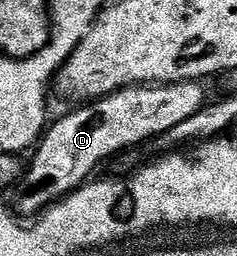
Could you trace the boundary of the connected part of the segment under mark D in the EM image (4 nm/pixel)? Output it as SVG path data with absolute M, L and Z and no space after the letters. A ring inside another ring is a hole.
M183 81L180 84L169 84L159 86L131 86L121 89L109 96L92 101L90 105L78 106L77 110L55 120L48 126L40 138L32 154L33 161L26 170L21 181L24 191L17 199L16 214L20 217L37 217L48 206L63 200L73 190L87 183L92 178L92 173L103 161L115 156L117 153L141 145L149 140L158 139L165 131L172 130L178 123L195 115L203 109L208 97L200 82Z

